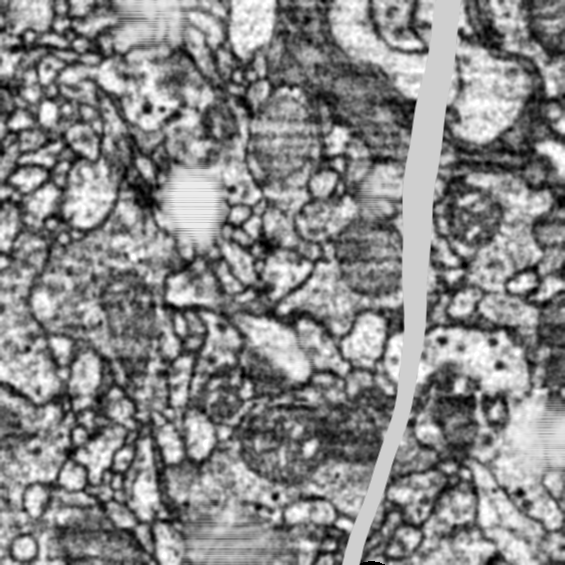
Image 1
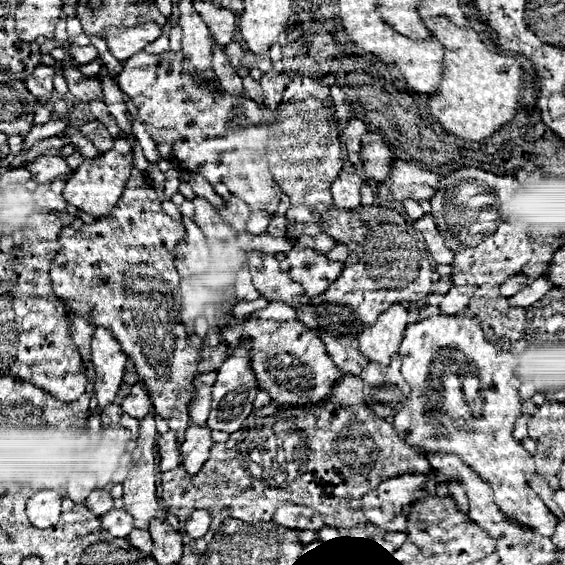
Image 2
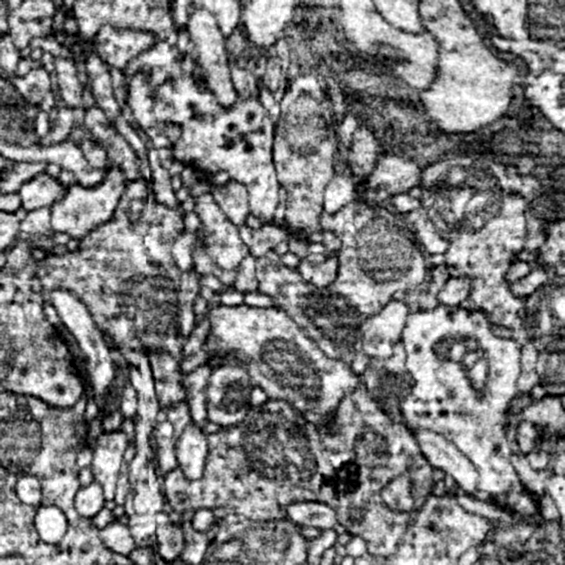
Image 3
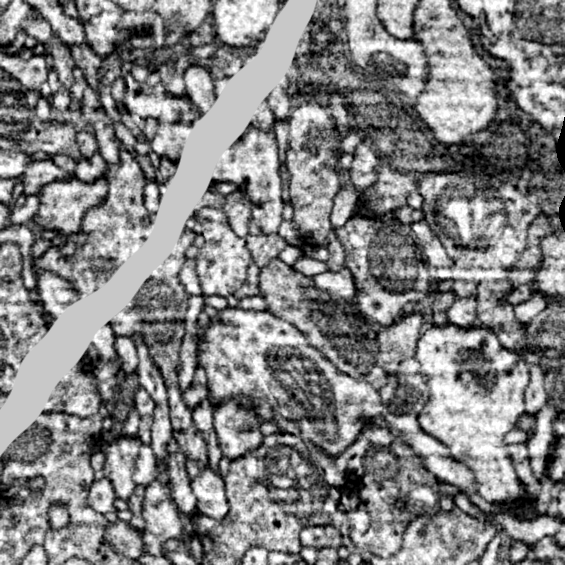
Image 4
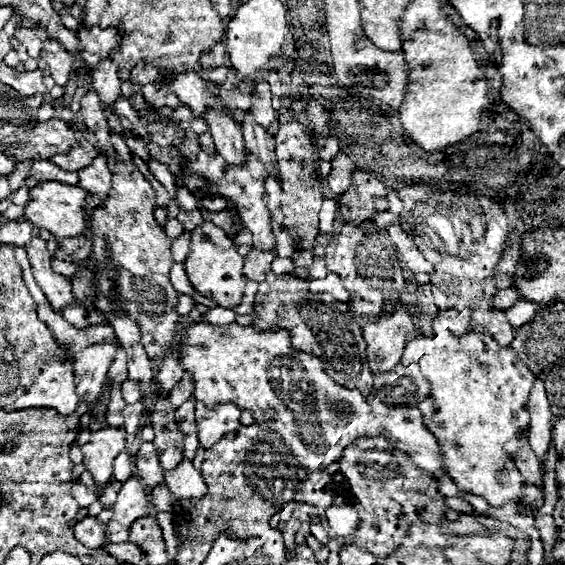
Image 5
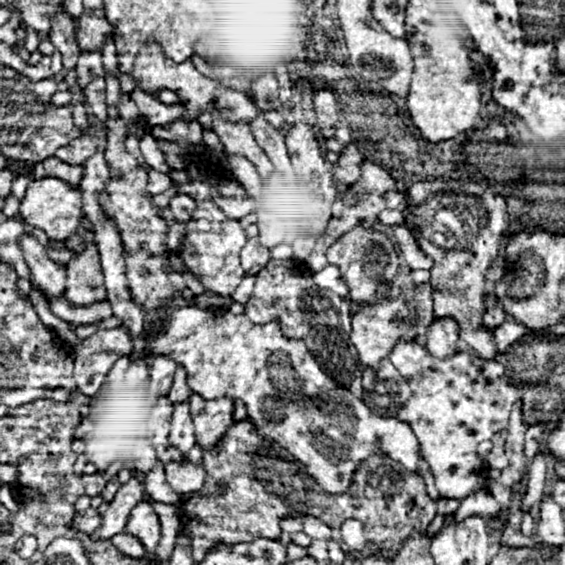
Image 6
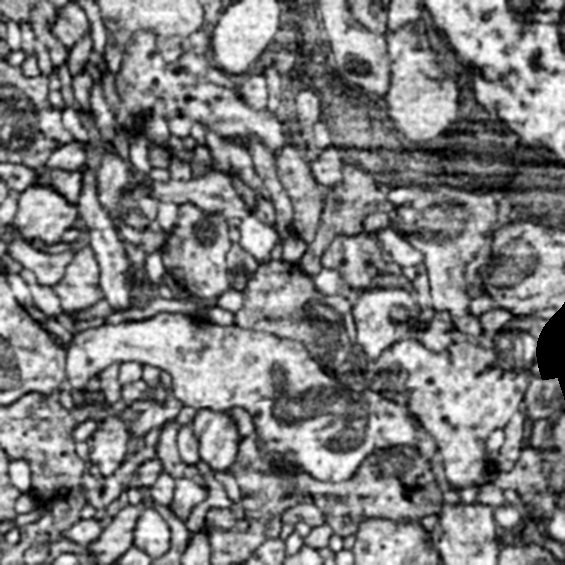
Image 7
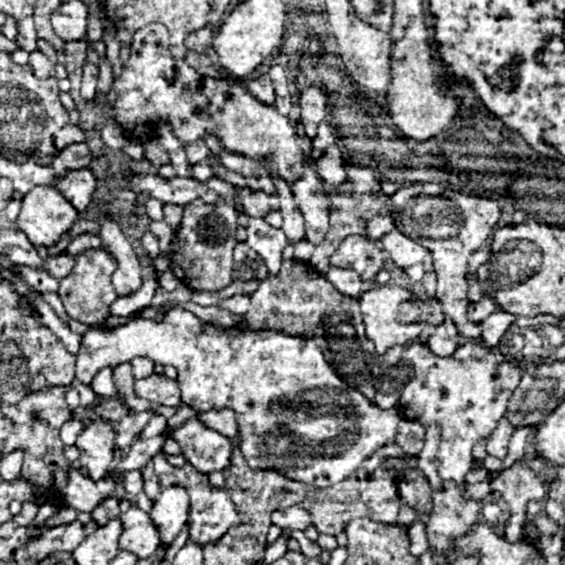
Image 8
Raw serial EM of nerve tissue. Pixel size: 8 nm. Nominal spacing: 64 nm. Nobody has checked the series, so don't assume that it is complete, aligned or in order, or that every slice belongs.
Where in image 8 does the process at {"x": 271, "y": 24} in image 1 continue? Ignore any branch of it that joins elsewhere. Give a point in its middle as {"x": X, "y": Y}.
{"x": 254, "y": 30}

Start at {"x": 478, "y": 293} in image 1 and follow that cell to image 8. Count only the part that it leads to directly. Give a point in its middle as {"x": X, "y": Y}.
{"x": 444, "y": 342}

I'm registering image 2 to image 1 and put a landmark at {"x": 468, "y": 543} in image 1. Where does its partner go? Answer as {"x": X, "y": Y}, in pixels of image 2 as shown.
{"x": 456, "y": 549}

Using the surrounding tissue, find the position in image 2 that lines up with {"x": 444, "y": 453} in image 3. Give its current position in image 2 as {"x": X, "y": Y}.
{"x": 443, "y": 464}

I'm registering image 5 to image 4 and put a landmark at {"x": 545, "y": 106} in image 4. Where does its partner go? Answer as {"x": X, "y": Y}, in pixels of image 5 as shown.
{"x": 546, "y": 113}

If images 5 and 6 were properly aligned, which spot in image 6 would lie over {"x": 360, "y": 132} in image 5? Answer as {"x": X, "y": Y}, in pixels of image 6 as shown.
{"x": 377, "y": 124}

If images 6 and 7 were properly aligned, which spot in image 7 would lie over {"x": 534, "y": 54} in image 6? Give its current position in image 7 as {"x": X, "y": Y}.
{"x": 519, "y": 53}

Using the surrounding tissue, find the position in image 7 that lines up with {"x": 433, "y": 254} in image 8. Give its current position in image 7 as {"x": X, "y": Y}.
{"x": 424, "y": 255}

